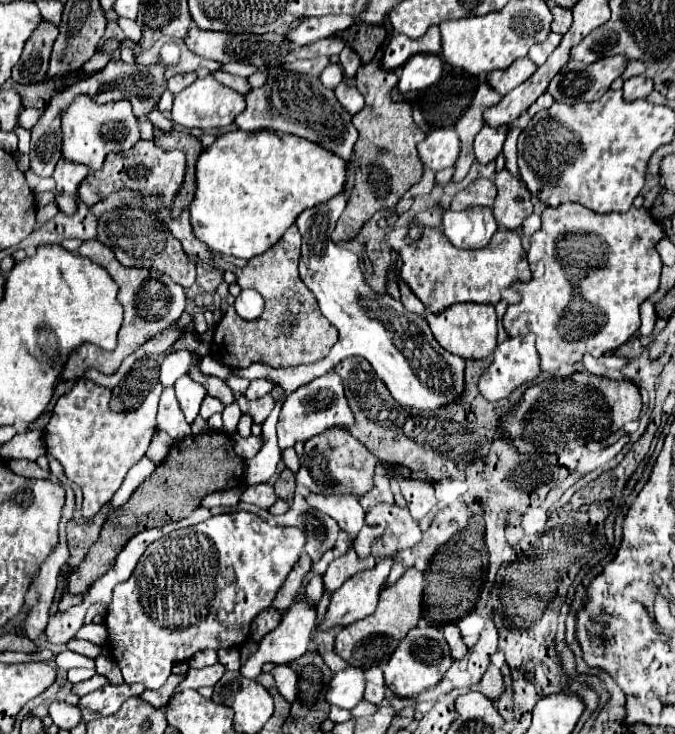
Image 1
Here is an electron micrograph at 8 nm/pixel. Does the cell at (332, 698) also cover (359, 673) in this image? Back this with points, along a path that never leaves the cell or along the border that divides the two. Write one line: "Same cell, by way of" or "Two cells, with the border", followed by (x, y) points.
Same cell, by way of (344, 684)

